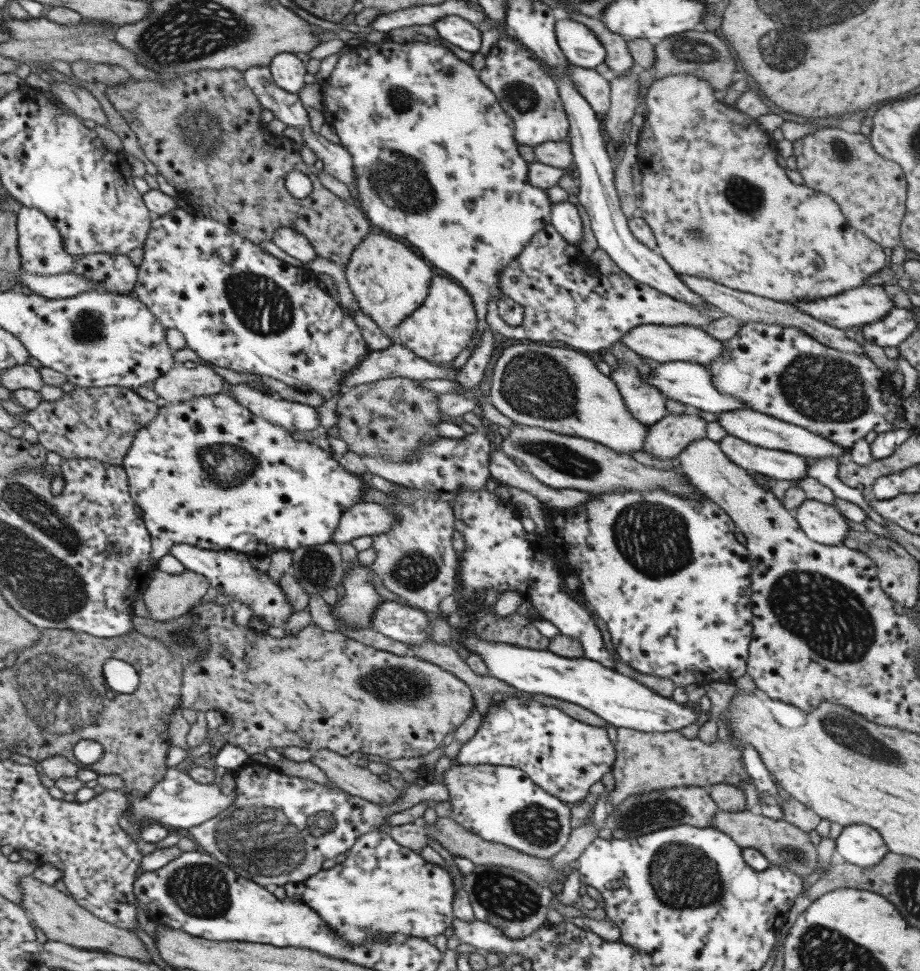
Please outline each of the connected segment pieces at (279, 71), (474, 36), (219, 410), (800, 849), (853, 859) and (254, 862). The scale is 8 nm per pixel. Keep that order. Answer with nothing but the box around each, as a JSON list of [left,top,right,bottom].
[[268,53,309,94],[433,15,482,53],[121,392,367,564],[711,809,817,880],[835,824,889,868],[188,755,455,887]]

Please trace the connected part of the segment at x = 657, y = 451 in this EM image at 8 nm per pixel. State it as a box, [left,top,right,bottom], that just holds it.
[643,408,707,460]

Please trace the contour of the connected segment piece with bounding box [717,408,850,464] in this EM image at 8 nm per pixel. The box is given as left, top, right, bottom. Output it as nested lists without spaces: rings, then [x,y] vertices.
[[[750,408],[721,412],[717,414],[717,423],[730,435],[762,448],[783,450],[802,457],[834,457],[839,464],[850,459],[850,449],[834,444],[831,440],[826,440],[823,436],[818,436],[805,428],[778,420],[776,417],[768,416],[763,412],[756,412]]]

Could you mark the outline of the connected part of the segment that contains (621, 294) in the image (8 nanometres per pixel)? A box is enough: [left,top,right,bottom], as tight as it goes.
[484,223,728,355]

